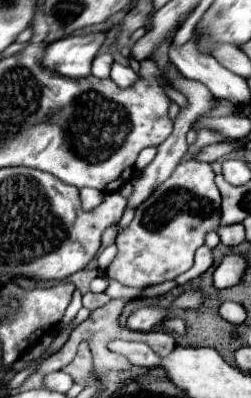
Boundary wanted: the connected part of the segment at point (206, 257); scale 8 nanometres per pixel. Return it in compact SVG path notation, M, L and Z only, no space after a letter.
M201 245L201 247L197 249L197 253L195 253L195 265L193 265L189 271L185 271L183 275L179 275L179 277L175 279L177 285L181 287L181 285L185 285L187 281L191 281L191 279L203 275L211 265L213 265L213 253L211 253L211 249L209 249L207 245Z

